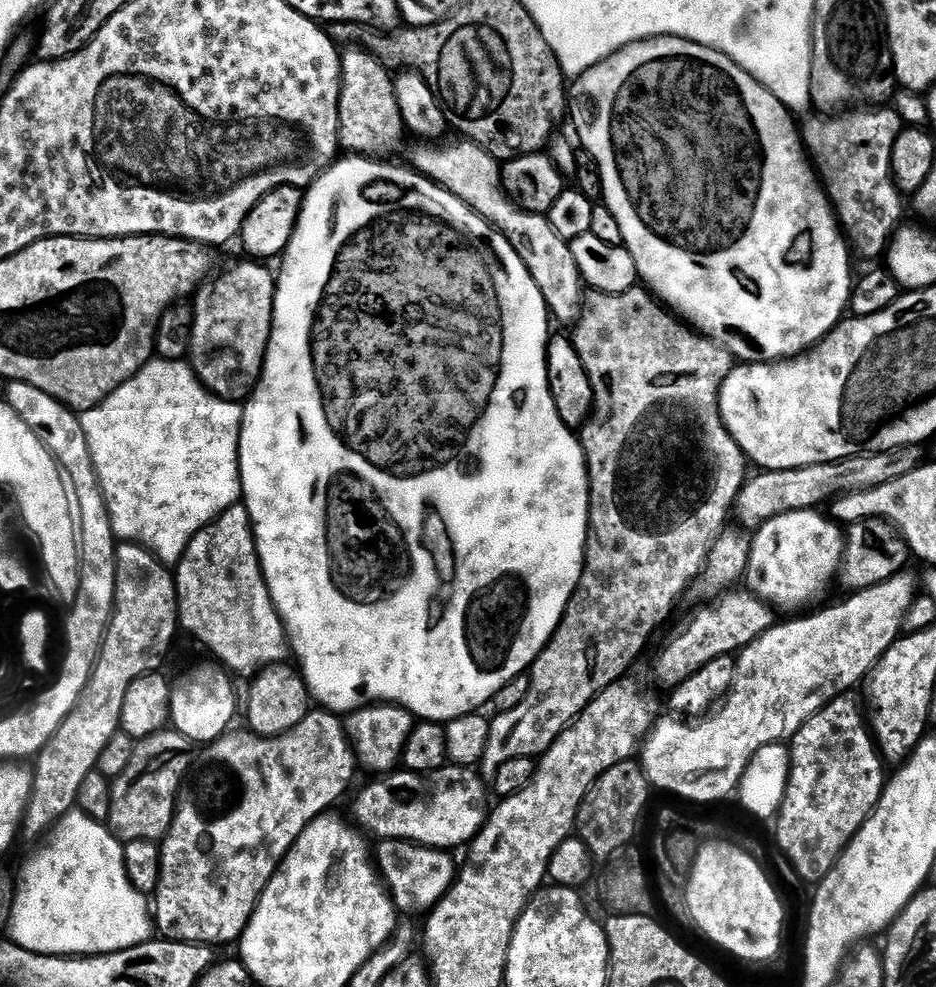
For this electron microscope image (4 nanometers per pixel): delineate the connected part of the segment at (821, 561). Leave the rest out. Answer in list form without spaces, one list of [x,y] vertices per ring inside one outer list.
[[[816,510],[784,512],[755,529],[757,532],[751,539],[746,584],[753,596],[759,596],[773,609],[811,609],[815,600],[827,594],[832,579],[841,575],[846,547],[845,533],[835,519],[820,514]]]

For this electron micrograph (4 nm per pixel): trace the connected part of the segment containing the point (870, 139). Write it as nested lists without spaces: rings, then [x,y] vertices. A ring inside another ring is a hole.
[[[885,106],[879,110],[864,110],[859,114],[848,114],[843,118],[816,118],[820,120],[812,120],[808,125],[803,125],[802,139],[805,149],[818,173],[819,179],[824,185],[824,191],[828,193],[828,198],[832,202],[832,207],[835,211],[837,221],[842,225],[843,231],[846,233],[847,239],[851,241],[853,245],[858,244],[859,248],[868,256],[880,256],[885,255],[886,249],[889,247],[889,243],[893,238],[894,231],[901,223],[900,220],[900,199],[902,199],[901,193],[897,190],[896,186],[892,182],[892,151],[894,150],[894,142],[898,138],[898,134],[902,131],[902,123],[900,124],[900,116],[896,112],[891,112],[891,107]]]

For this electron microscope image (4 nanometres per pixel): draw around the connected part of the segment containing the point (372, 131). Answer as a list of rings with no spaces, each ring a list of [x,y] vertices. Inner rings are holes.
[[[345,51],[340,73],[341,149],[345,153],[365,158],[392,158],[403,146],[404,136],[406,137],[406,129],[398,110],[393,73],[366,51]]]

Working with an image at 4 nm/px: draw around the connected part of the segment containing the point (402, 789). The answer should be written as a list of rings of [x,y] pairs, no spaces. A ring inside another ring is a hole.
[[[445,766],[438,772],[427,774],[413,774],[407,770],[400,770],[379,782],[372,782],[376,784],[370,785],[369,788],[362,789],[360,797],[356,800],[356,814],[364,822],[363,827],[377,832],[377,837],[386,840],[412,840],[415,844],[424,844],[428,848],[456,850],[459,844],[471,845],[490,815],[489,789],[485,781],[483,784],[476,774],[471,768],[455,766]]]

